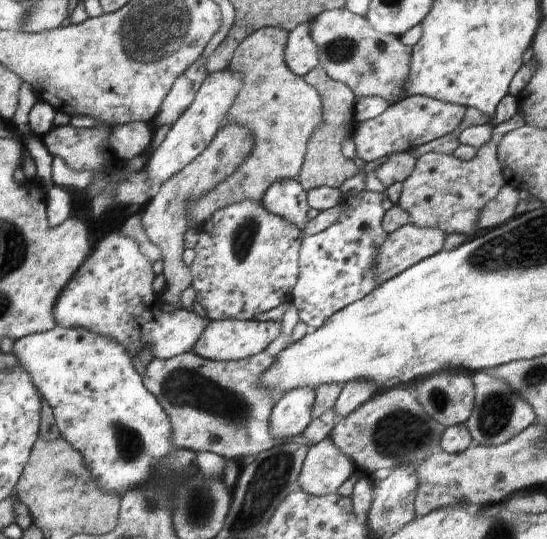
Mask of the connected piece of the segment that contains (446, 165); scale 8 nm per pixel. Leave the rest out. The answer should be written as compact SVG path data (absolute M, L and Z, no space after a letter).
M521 109L499 125L493 126L491 139L479 149L475 158L461 160L454 154L443 155L429 152L419 157L411 177L404 181L397 205L407 211L415 227L434 227L446 234L461 234L471 238L478 230L480 214L485 206L497 198L500 190L507 185L499 159L499 143L508 132L523 127L525 121Z

